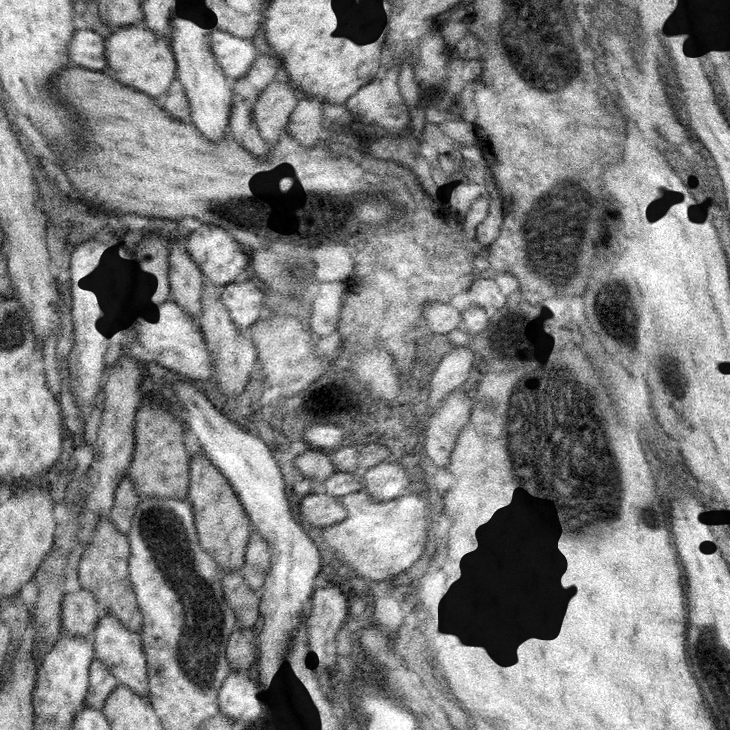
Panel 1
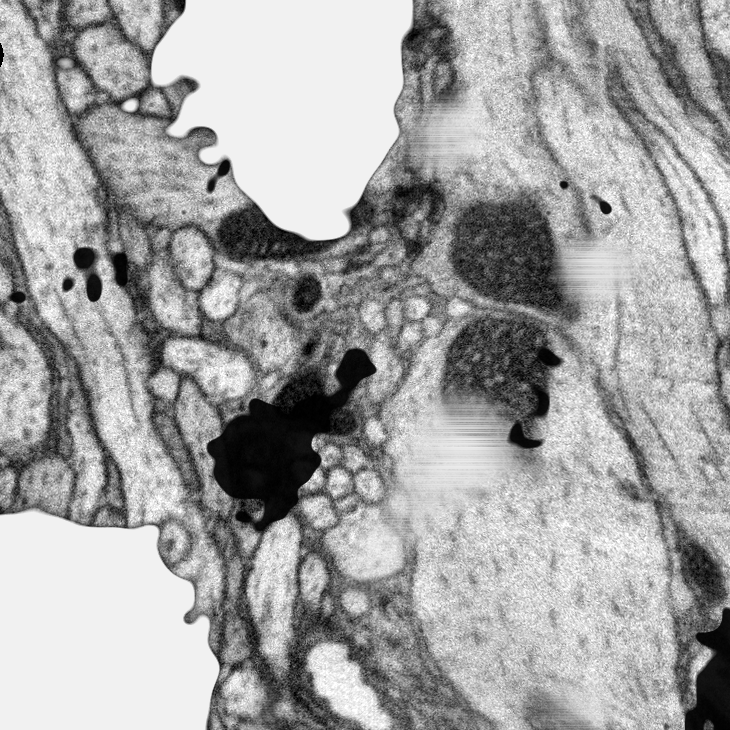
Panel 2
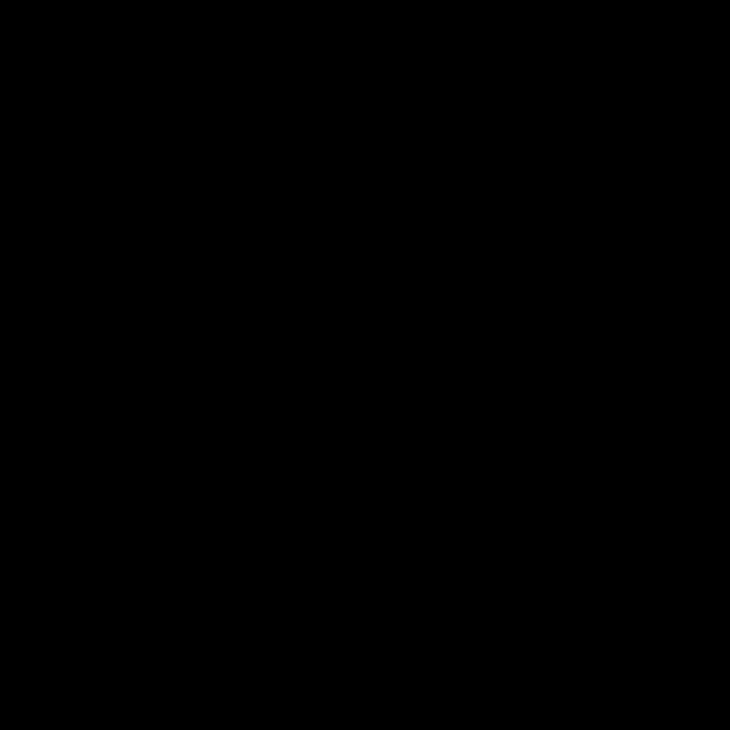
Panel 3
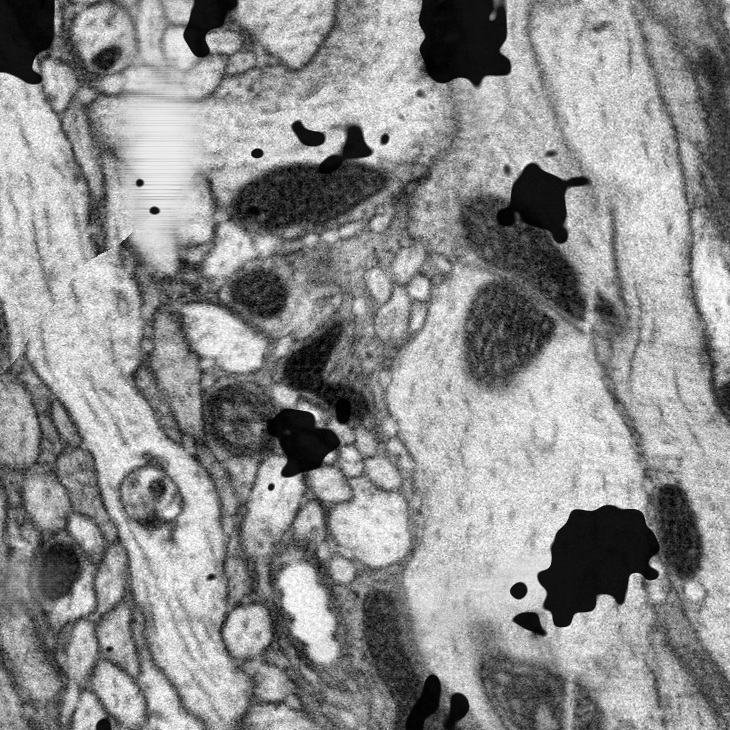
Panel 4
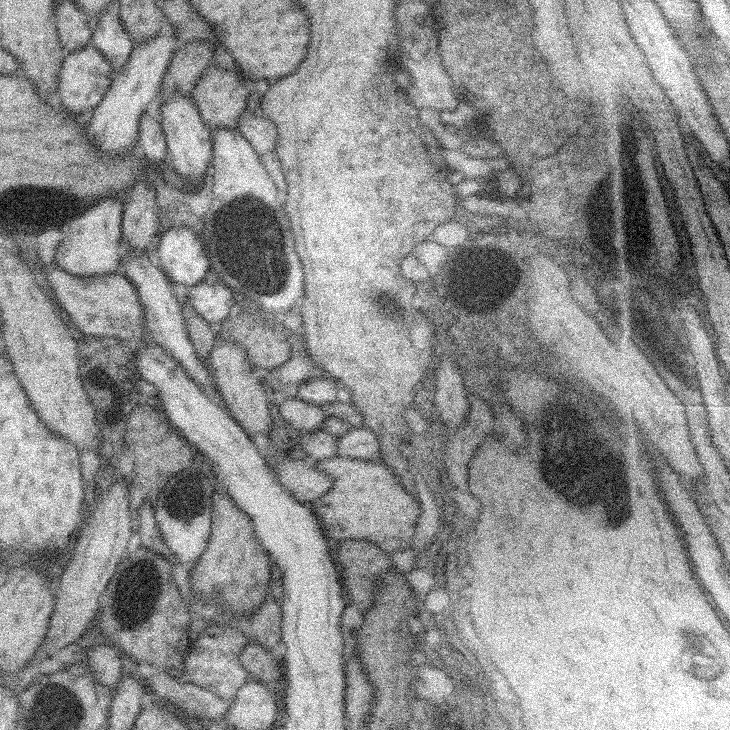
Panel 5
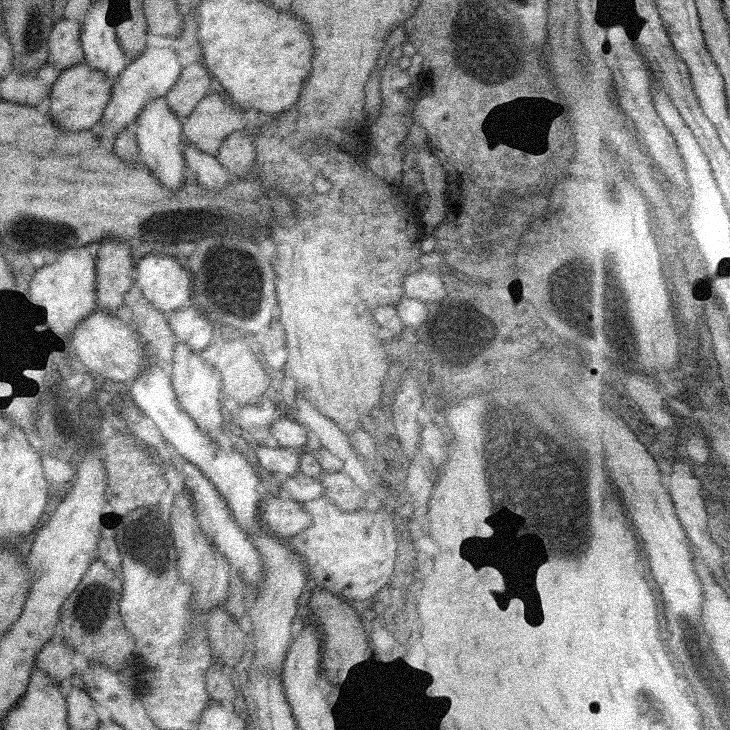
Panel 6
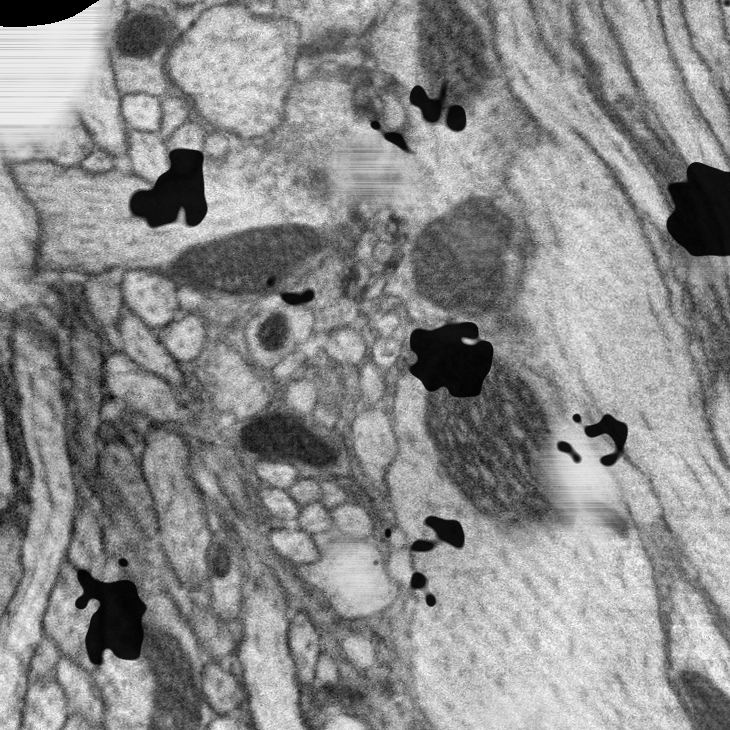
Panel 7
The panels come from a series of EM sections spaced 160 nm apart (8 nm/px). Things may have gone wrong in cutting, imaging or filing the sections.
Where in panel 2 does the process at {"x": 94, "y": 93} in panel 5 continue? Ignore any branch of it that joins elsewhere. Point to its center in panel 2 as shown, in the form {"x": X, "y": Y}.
{"x": 115, "y": 65}

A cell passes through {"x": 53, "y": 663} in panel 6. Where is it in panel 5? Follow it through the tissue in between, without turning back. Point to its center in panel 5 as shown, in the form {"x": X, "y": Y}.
{"x": 103, "y": 662}

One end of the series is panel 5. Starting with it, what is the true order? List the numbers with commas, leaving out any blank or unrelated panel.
5, 6, 1, 7, 2, 4

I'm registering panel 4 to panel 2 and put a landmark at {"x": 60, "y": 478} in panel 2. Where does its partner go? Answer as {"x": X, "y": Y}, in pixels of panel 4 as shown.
{"x": 21, "y": 433}

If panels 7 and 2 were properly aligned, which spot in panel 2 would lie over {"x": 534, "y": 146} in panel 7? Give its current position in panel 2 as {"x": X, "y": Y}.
{"x": 572, "y": 118}

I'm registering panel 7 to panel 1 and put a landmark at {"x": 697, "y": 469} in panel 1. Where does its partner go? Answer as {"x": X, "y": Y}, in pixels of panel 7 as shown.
{"x": 646, "y": 472}

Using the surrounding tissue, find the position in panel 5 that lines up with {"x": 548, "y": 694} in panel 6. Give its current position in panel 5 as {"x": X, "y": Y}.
{"x": 594, "y": 636}

